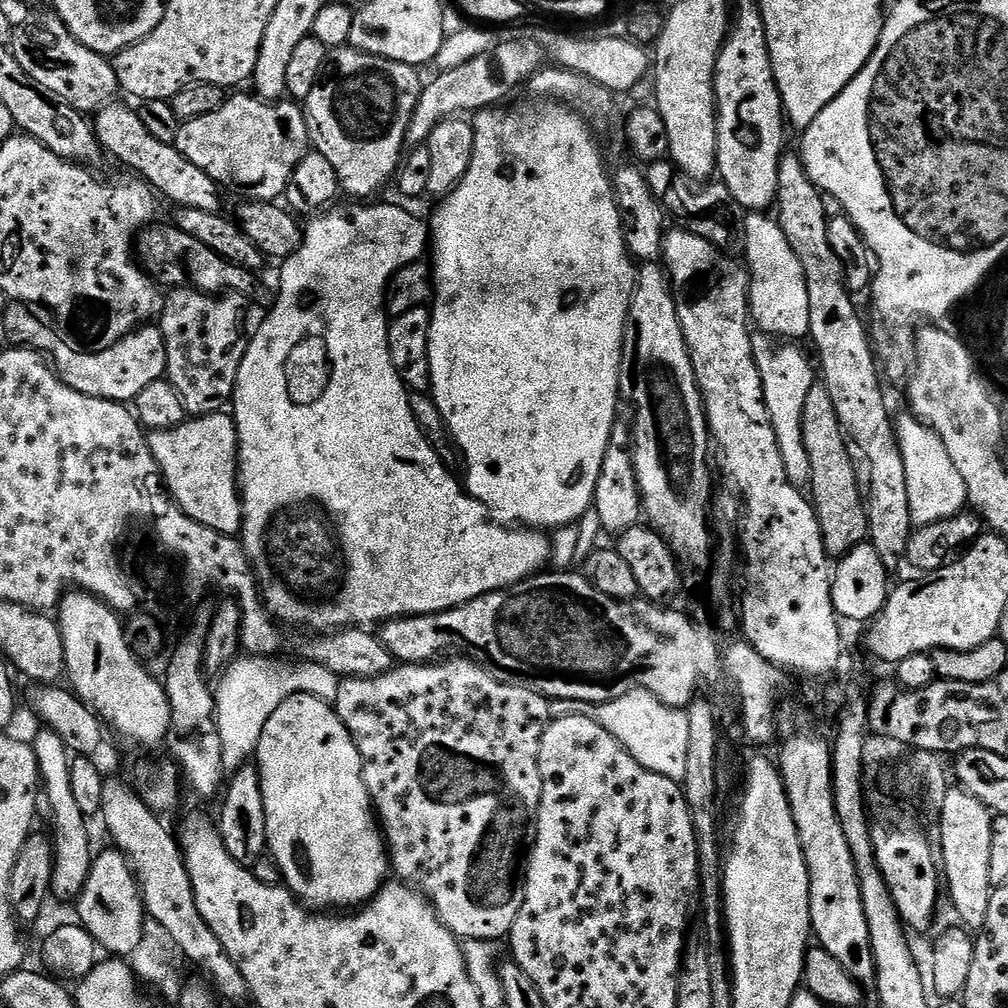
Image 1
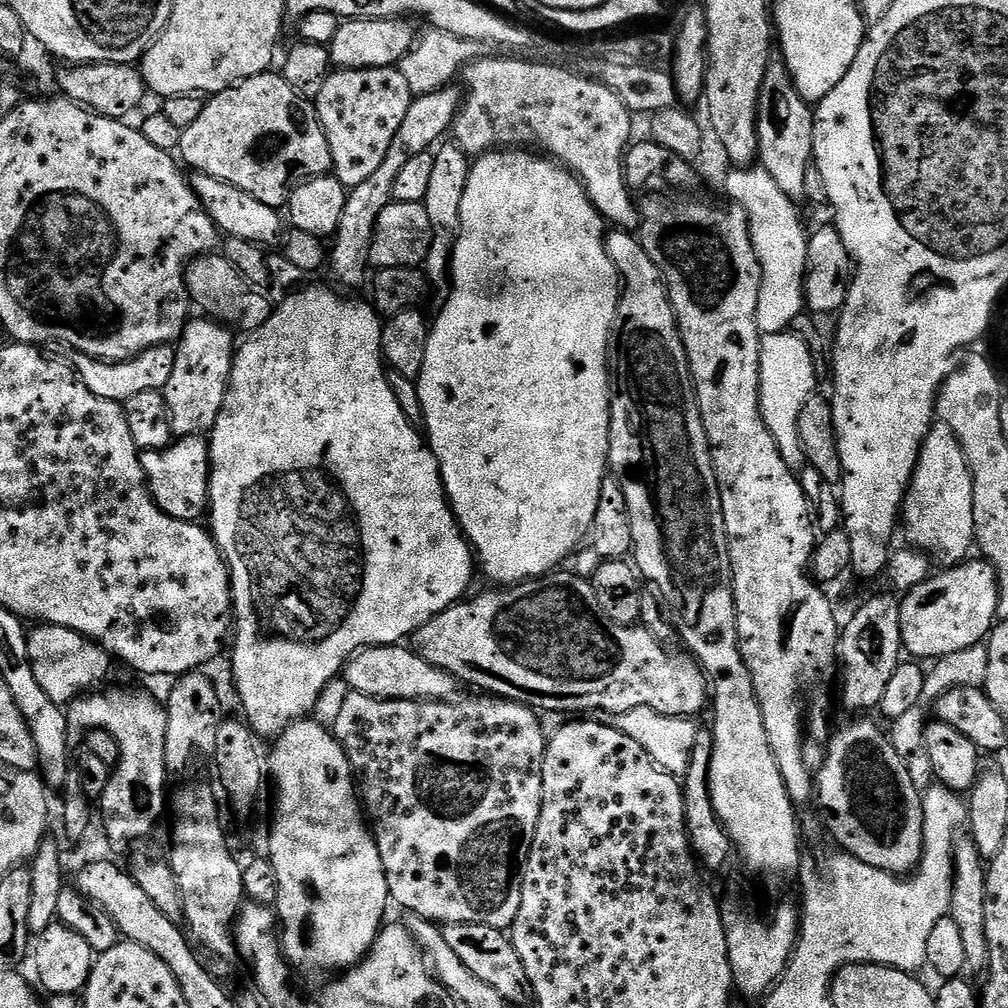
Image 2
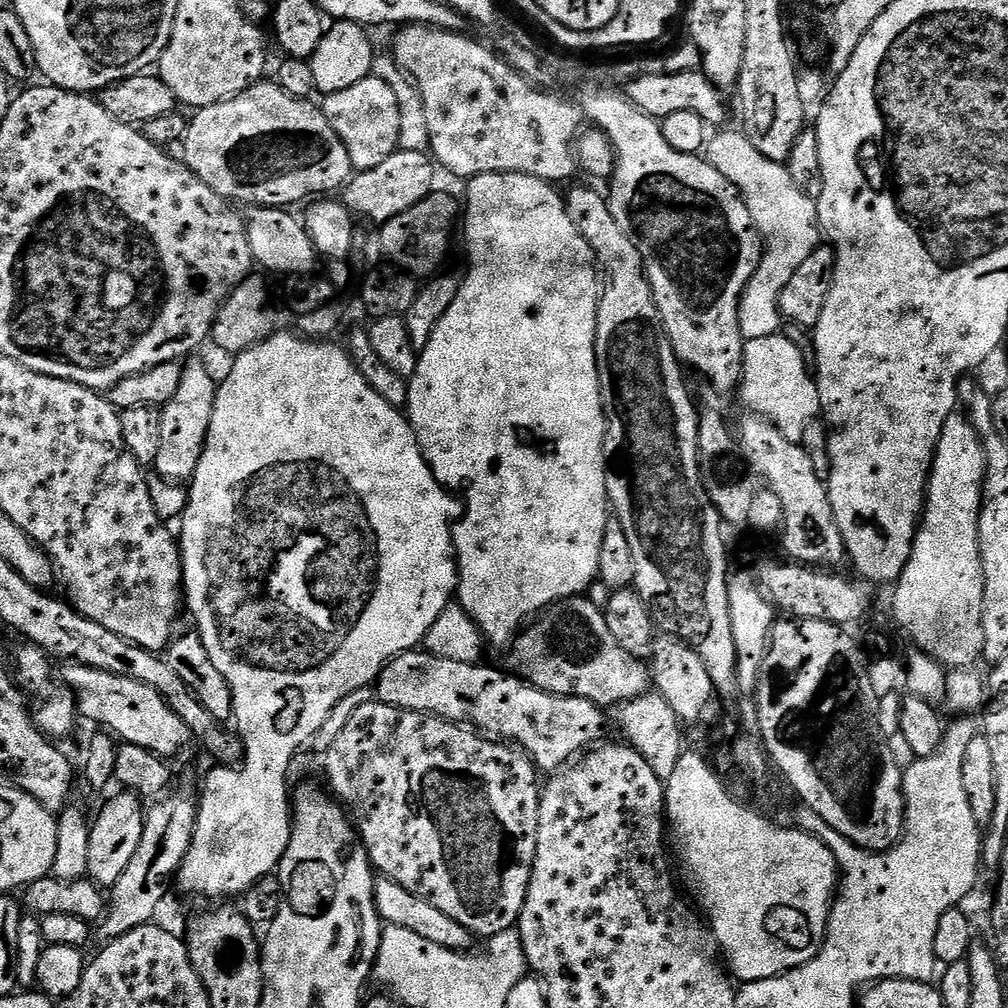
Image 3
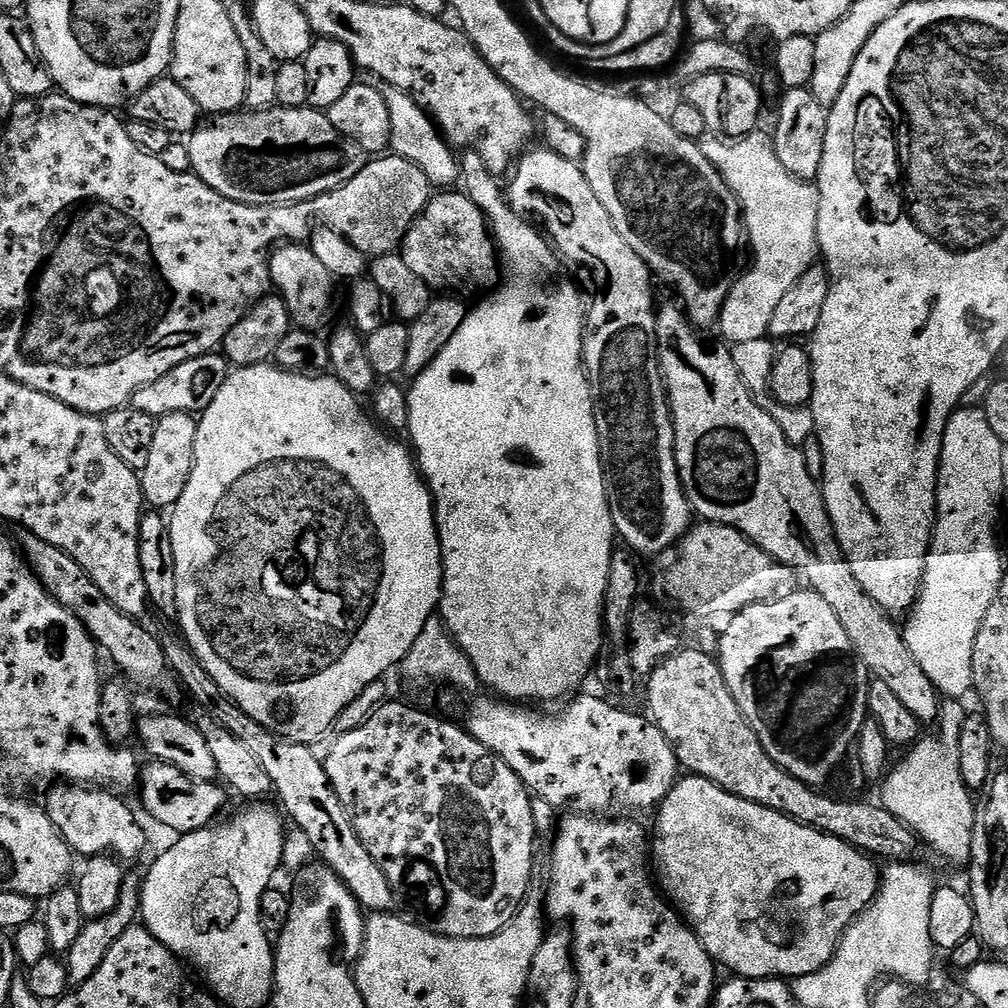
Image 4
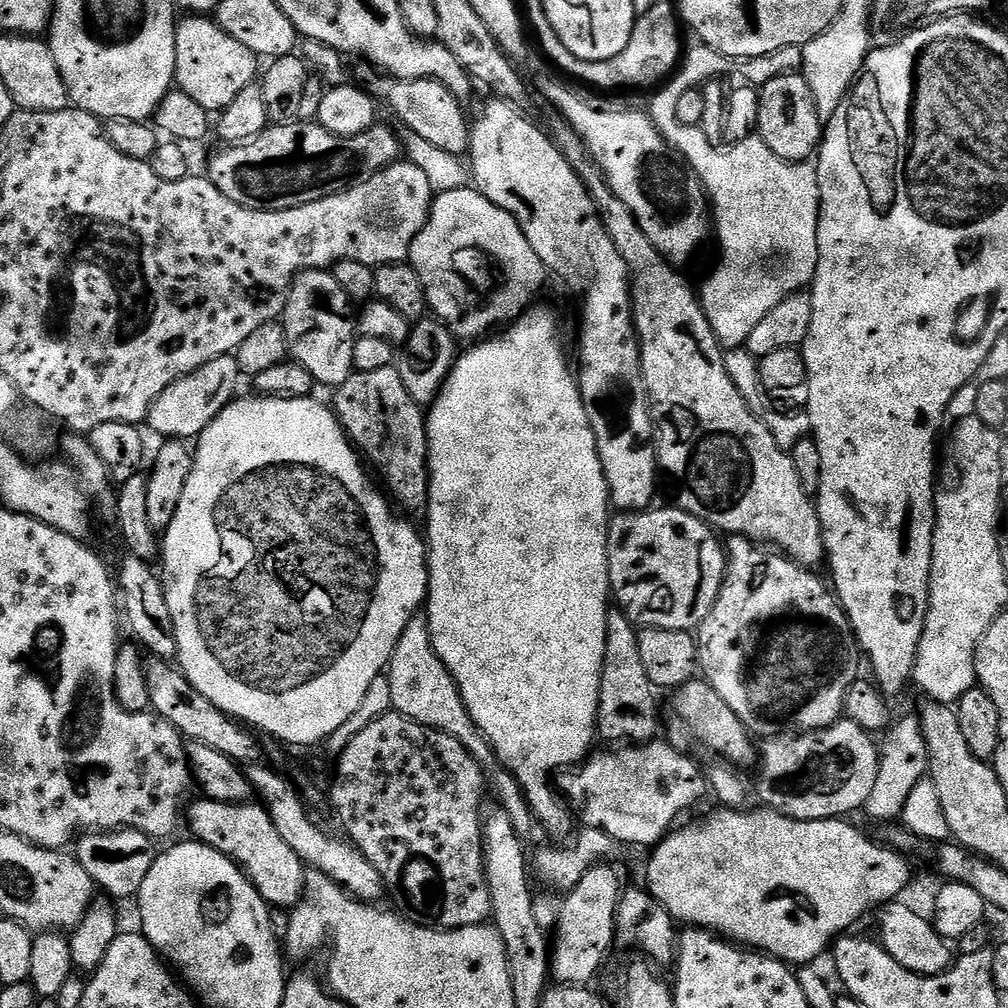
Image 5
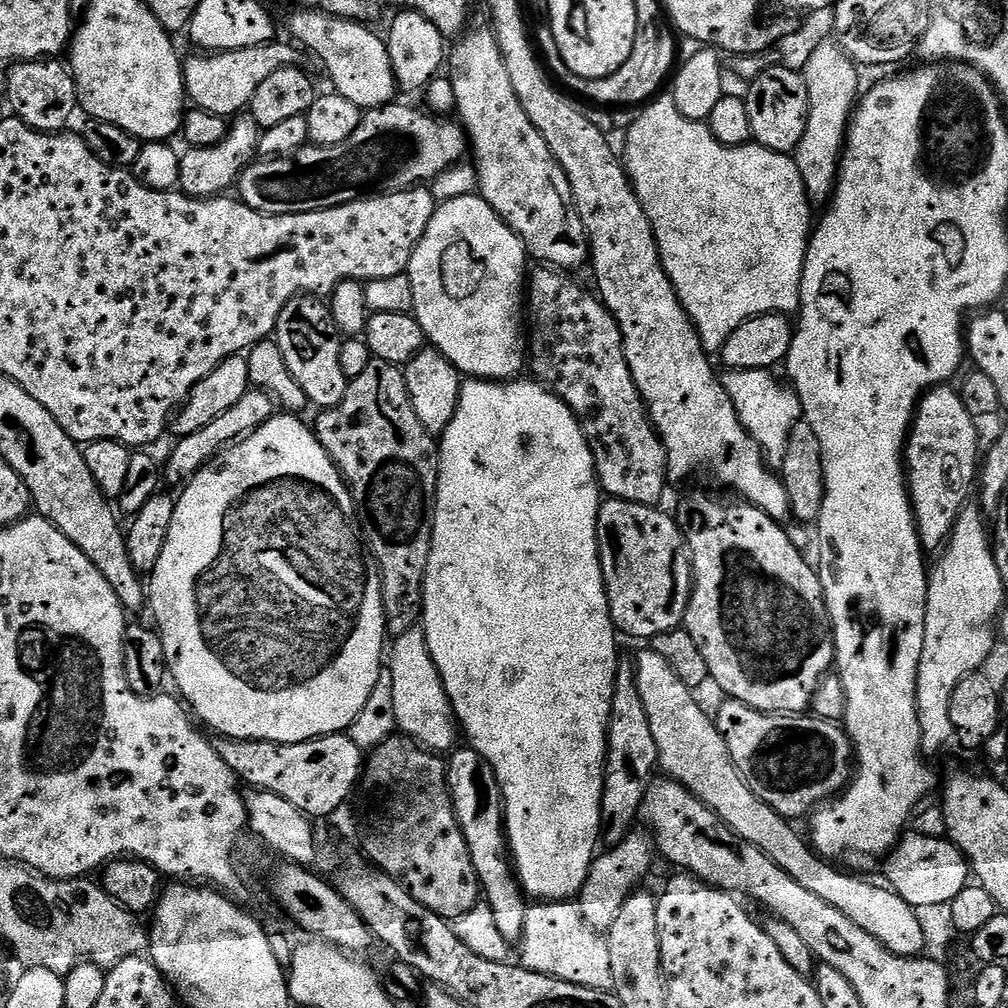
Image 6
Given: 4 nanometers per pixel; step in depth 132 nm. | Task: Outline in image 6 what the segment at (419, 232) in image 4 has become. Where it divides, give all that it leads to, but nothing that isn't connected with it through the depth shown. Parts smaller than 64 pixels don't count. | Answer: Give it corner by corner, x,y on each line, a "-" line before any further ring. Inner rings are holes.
479,194
459,196
453,200
443,201
437,207
436,213
430,218
430,226
426,226
426,234
418,242
408,264
407,275
414,286
414,306
412,312
416,321
422,326
427,343
436,348
450,361
465,377
478,380
494,380
507,382
519,377
520,372
526,368
526,272
524,276
524,263
530,260
529,253
524,247
524,241
505,224
502,217
484,201

